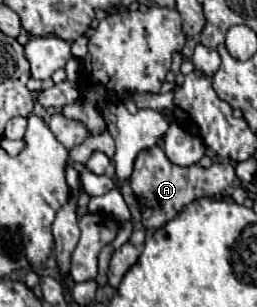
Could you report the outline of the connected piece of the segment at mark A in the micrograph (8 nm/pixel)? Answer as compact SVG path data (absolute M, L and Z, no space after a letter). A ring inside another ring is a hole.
M152 146L148 150L142 150L136 158L134 172L130 178L130 188L138 200L138 206L142 208L142 224L146 230L158 230L168 220L172 220L186 204L200 196L222 196L230 198L230 194L240 186L236 170L232 164L220 164L214 162L210 168L202 168L200 164L194 166L176 166L172 164L164 150L160 146ZM154 210L154 212L152 212ZM154 214L154 216L150 216Z

